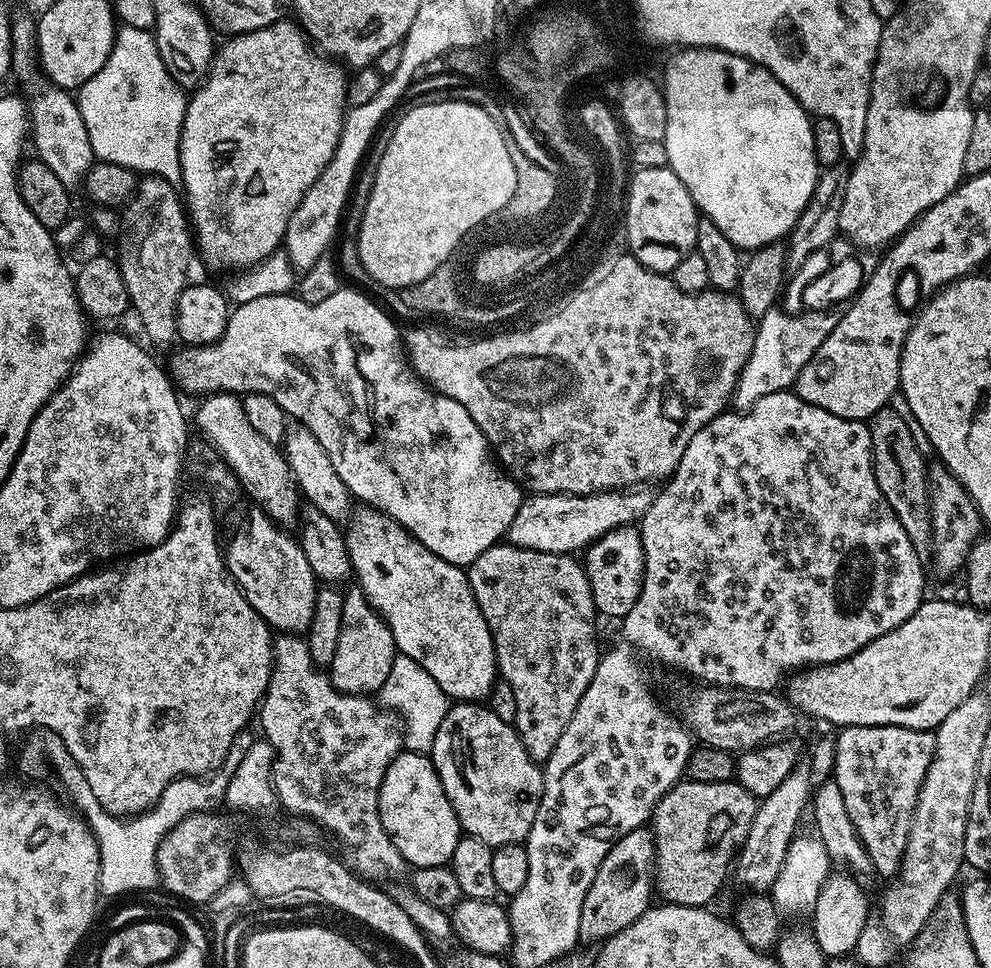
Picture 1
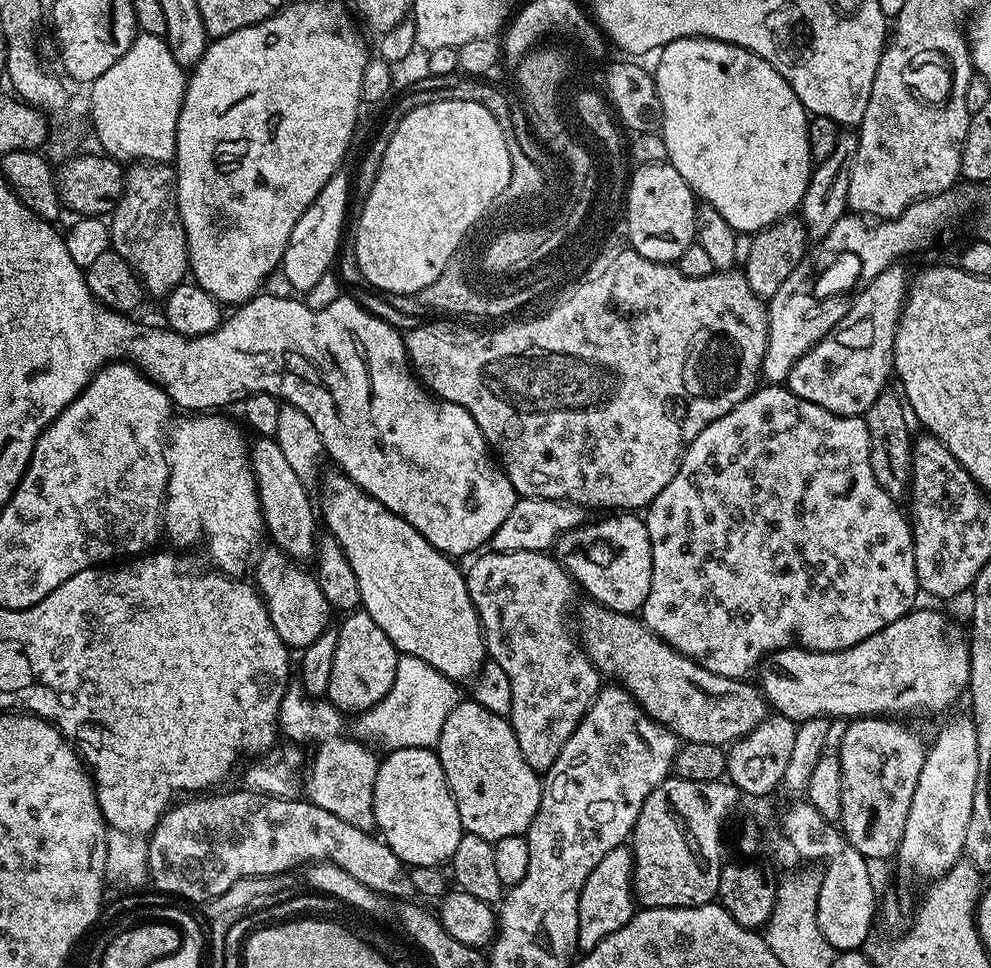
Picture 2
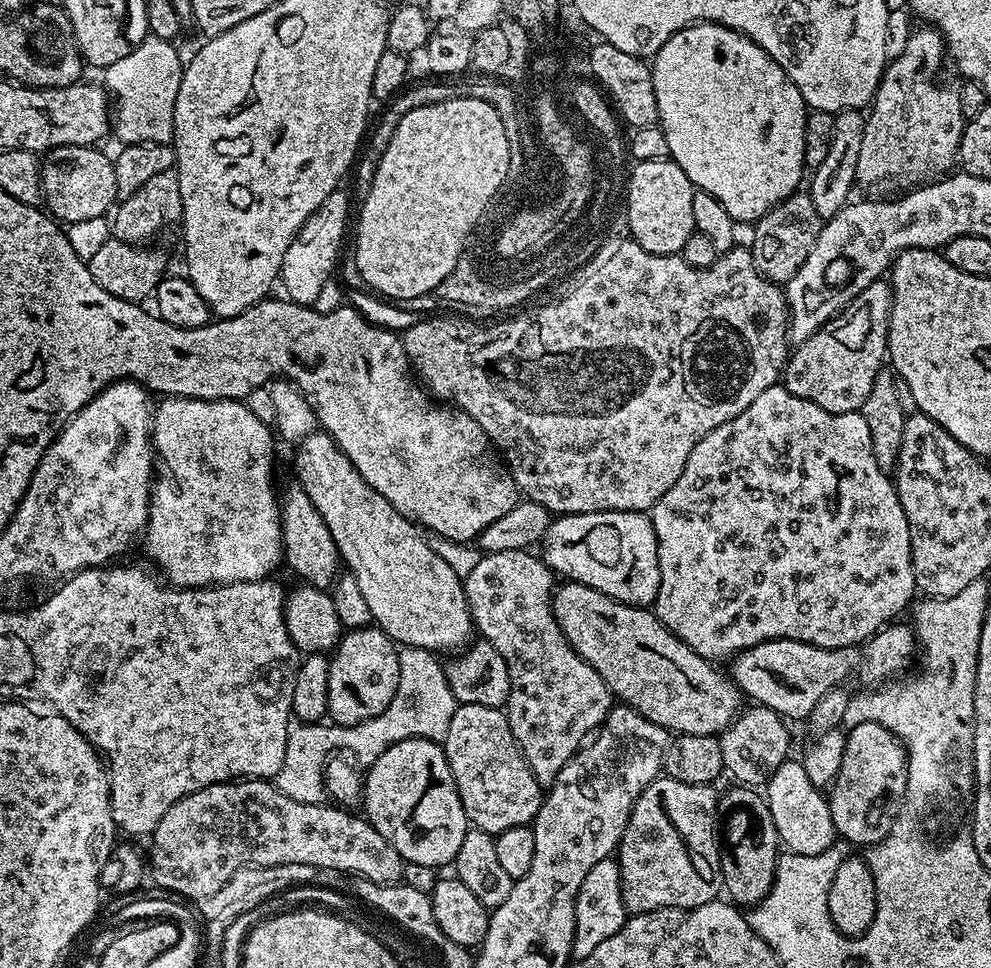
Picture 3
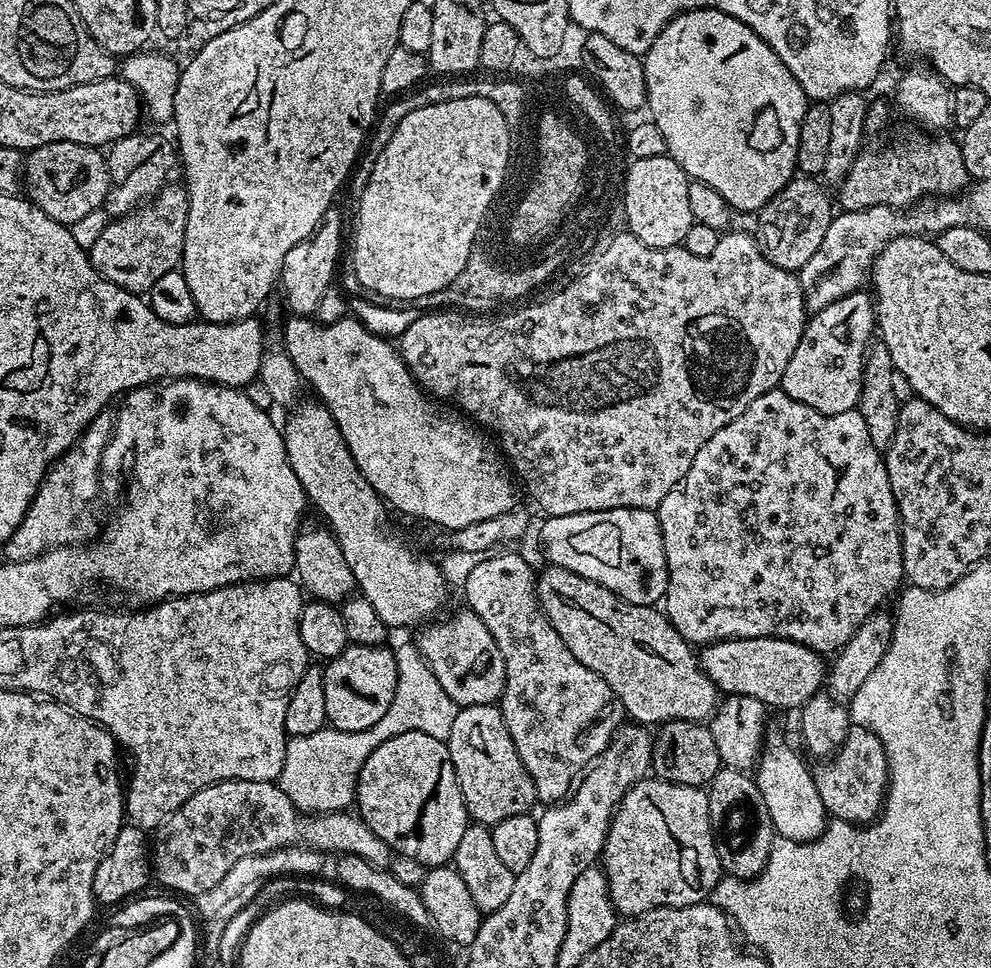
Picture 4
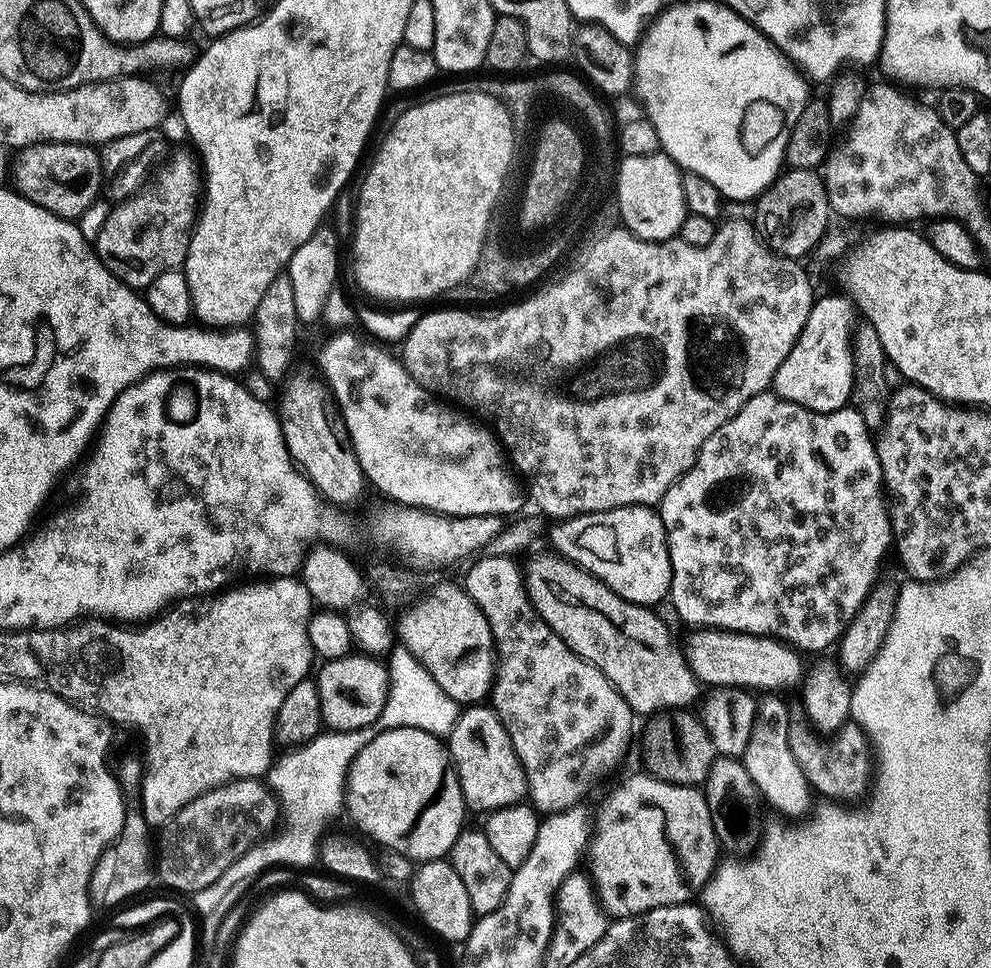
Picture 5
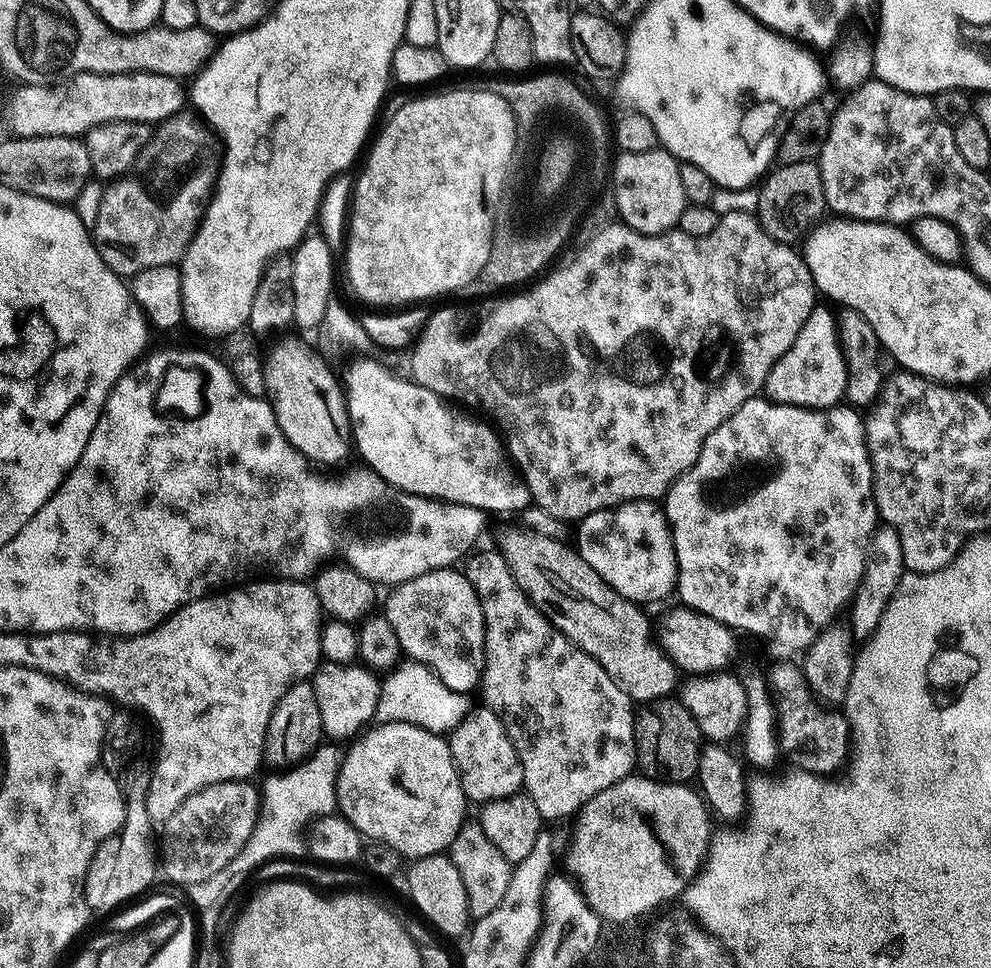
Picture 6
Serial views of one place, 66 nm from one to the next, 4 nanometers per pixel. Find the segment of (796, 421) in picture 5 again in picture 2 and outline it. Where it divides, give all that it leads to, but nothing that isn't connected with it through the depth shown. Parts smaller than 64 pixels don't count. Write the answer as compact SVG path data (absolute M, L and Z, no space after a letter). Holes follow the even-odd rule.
M786 386L757 387L752 395L734 406L734 410L710 422L710 426L690 442L680 459L678 474L674 474L670 486L666 486L646 509L652 573L650 594L646 594L642 609L644 624L671 648L689 656L706 670L733 678L747 677L747 672L755 673L765 655L779 648L799 646L815 652L837 652L854 646L870 638L870 634L878 634L878 630L890 626L890 622L908 615L917 603L912 529L909 517L900 513L900 507L882 486L878 486L878 478L874 478L870 466L870 434L863 418L839 416L822 406L814 406L814 402L798 398Z

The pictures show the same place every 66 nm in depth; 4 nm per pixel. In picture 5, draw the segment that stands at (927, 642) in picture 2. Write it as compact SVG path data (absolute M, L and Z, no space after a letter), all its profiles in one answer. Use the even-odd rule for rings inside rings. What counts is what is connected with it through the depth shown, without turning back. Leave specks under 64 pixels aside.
M697 627L688 636L688 641L682 644L684 659L688 661L688 669L696 675L701 685L725 686L741 689L751 689L752 686L759 690L780 690L784 678L794 674L798 665L798 652L795 647L789 646L770 636L751 636L748 632L730 632L718 628Z

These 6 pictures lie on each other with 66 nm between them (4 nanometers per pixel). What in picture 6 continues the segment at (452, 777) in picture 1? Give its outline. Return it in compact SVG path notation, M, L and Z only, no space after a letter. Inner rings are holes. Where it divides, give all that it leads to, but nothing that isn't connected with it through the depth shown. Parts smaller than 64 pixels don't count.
M473 707L468 717L450 733L452 757L460 785L469 801L487 802L506 796L515 796L524 787L522 762L506 734L499 718L489 708Z

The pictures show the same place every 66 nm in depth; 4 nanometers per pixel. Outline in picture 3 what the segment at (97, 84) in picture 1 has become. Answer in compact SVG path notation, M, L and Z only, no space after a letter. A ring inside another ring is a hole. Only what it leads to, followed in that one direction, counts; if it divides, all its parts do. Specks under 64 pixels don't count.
M149 36L143 40L124 58L112 63L105 69L104 81L107 91L114 99L114 136L121 141L121 145L130 144L172 144L172 127L174 126L174 106L177 102L178 87L181 86L181 78L184 73L183 59L174 48L171 41Z

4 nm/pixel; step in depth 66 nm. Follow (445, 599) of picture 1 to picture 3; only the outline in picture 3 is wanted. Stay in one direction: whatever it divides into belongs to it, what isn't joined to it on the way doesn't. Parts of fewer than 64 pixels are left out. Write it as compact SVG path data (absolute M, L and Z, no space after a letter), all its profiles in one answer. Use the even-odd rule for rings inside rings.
M311 432L305 440L300 441L295 452L295 479L306 490L310 502L314 502L318 514L322 514L326 526L330 526L330 534L340 552L341 561L362 589L375 627L382 629L400 646L425 648L426 651L437 654L463 649L469 643L468 635L473 635L474 625L472 614L468 611L461 573L456 573L428 545L429 537L413 521L407 520L393 504L382 498L382 494L378 494L378 490L374 490L366 482L366 478L362 478L362 474L358 474L354 462L346 458L344 451L327 432Z

